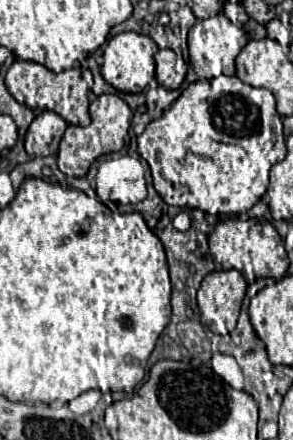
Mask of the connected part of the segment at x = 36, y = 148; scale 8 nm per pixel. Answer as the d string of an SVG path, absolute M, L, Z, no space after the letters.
M42 111L30 123L26 133L26 153L30 157L46 157L58 153L58 143L68 123L54 111Z

